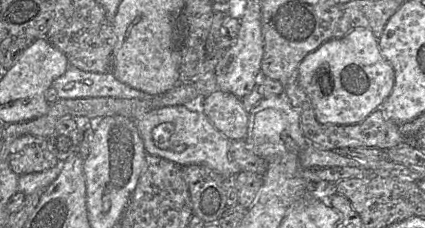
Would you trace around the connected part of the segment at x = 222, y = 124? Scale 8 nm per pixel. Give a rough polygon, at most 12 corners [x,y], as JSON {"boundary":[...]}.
{"boundary":[[216,90],[203,111],[229,140],[247,138],[250,114],[240,98]]}

